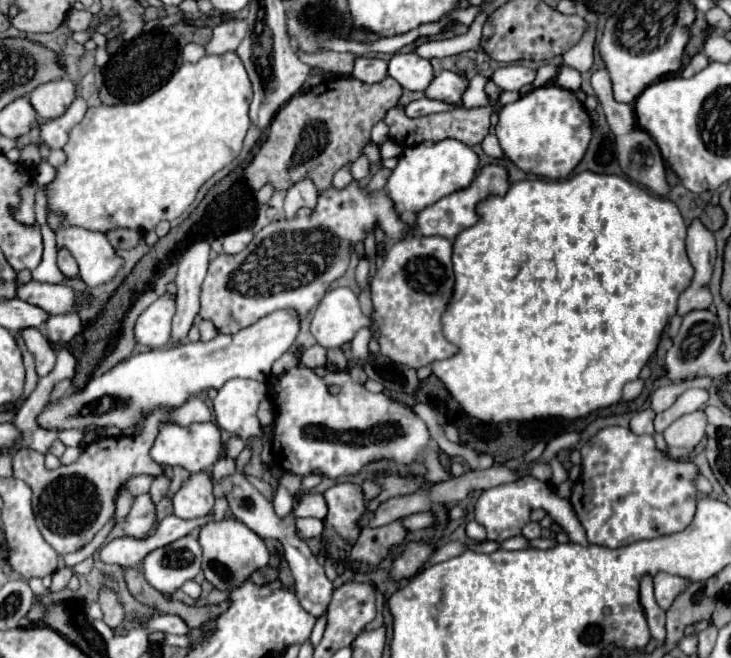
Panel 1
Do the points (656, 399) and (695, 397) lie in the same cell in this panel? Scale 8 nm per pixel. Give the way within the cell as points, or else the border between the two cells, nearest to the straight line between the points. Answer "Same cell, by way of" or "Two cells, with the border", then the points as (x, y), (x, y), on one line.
Two cells, with the border (656, 413), (668, 410), (679, 399), (679, 396), (692, 385)

